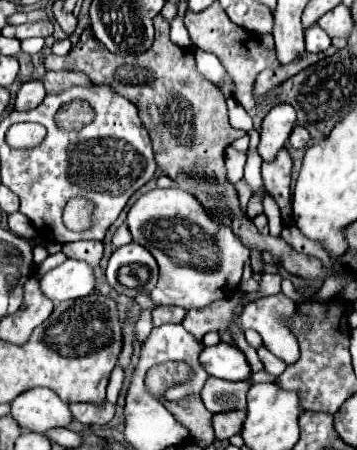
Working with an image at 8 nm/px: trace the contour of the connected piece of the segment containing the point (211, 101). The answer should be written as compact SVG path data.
M162 16L154 18L156 26L156 42L152 44L150 52L138 54L138 56L116 56L112 52L106 52L102 44L92 36L90 28L84 30L80 36L80 42L66 54L66 56L46 56L44 68L46 70L76 70L86 74L94 84L110 84L120 96L126 96L140 114L140 120L144 128L150 134L154 156L158 168L168 174L178 188L190 190L206 208L210 208L210 214L230 226L234 234L242 240L242 244L248 244L254 250L268 250L276 256L280 256L280 262L286 272L292 276L320 282L326 280L328 270L324 264L308 254L294 252L282 238L274 236L262 236L254 228L252 220L248 220L240 206L236 190L230 182L224 180L226 168L224 168L224 150L230 146L236 138L244 136L246 132L235 129L228 124L226 114L226 100L222 92L200 78L194 64L194 52L188 48L180 48L172 44L168 36L168 22L164 22Z

